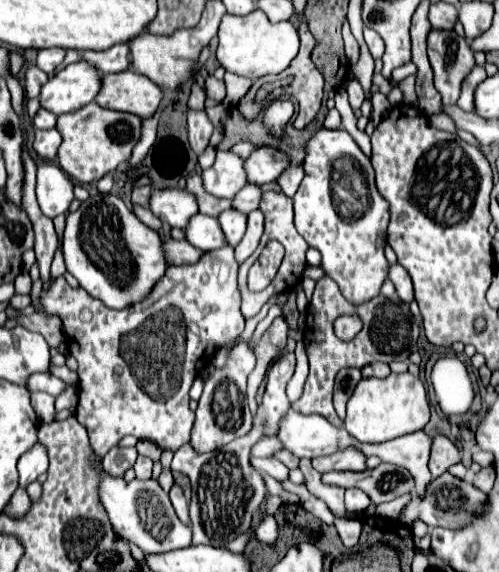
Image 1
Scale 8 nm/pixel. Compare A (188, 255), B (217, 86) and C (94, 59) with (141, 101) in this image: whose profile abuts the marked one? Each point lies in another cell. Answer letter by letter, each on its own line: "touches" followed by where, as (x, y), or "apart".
A: apart
B: apart
C: touches (114, 72)

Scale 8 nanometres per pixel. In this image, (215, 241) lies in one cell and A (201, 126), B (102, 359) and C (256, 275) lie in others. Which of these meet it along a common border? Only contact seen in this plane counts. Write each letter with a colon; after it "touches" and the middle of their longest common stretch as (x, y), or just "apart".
A: apart
B: touches (214, 248)
C: apart

